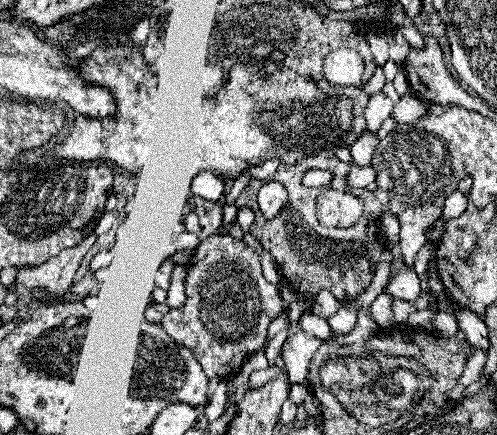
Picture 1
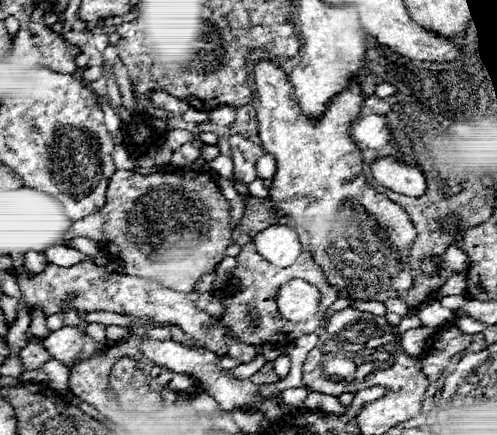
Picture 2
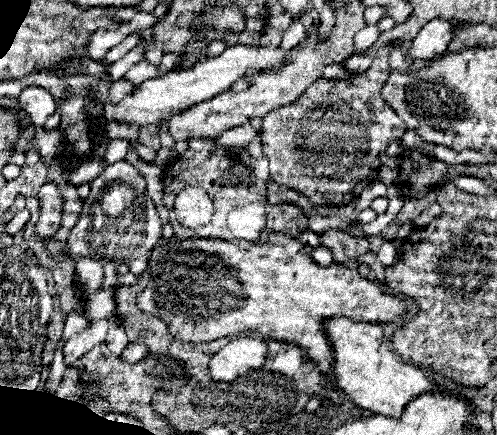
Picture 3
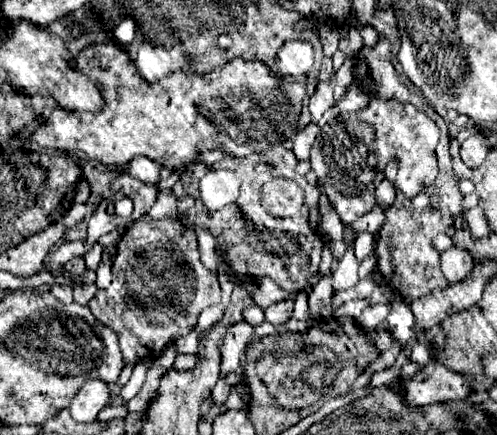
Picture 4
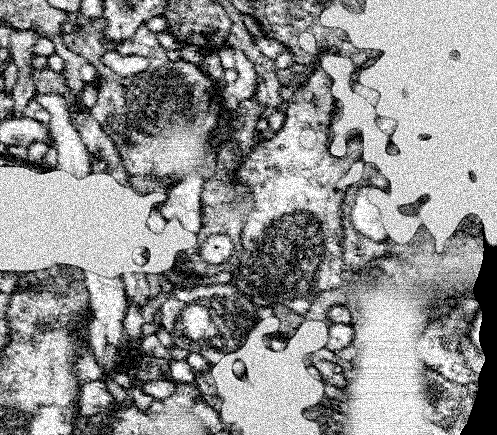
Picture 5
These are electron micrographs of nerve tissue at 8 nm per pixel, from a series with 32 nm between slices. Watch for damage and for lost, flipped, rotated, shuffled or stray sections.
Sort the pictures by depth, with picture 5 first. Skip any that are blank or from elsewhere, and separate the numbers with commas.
5, 3, 2, 4, 1

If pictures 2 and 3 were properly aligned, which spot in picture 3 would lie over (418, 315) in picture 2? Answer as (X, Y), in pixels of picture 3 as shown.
(111, 294)

